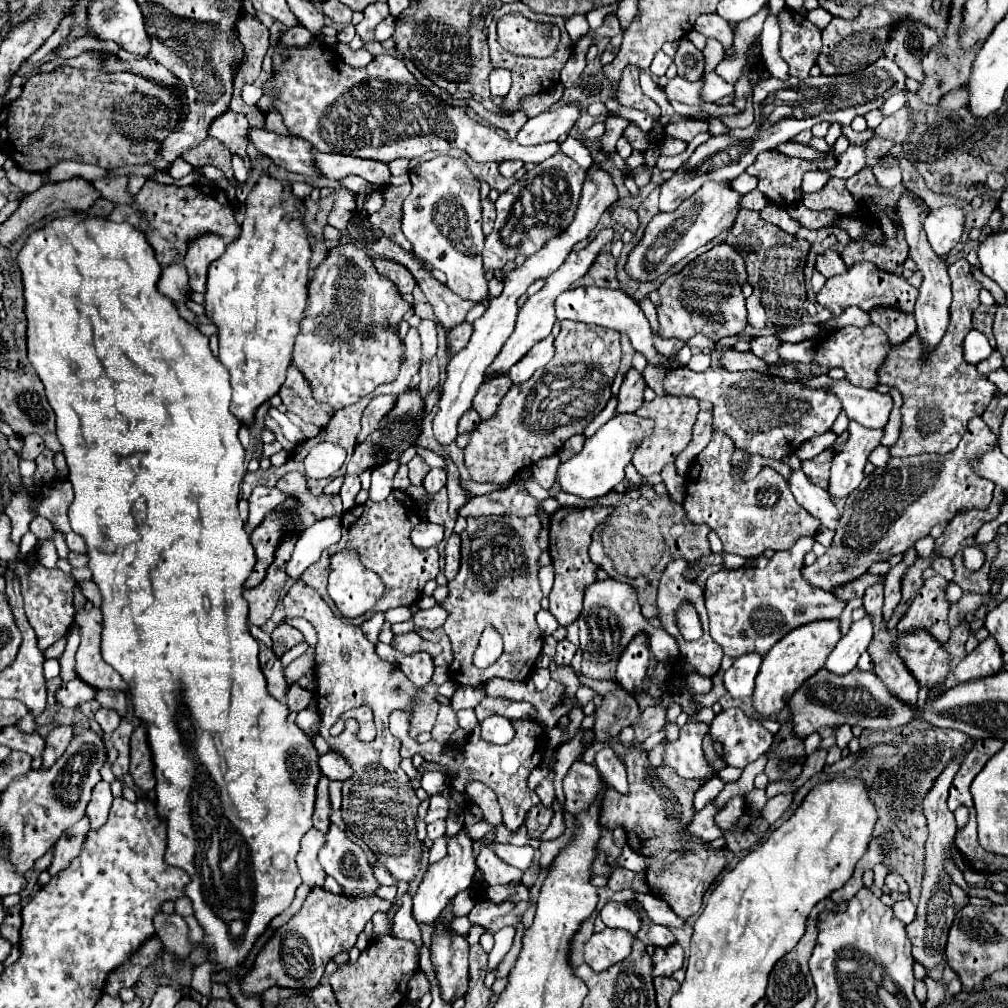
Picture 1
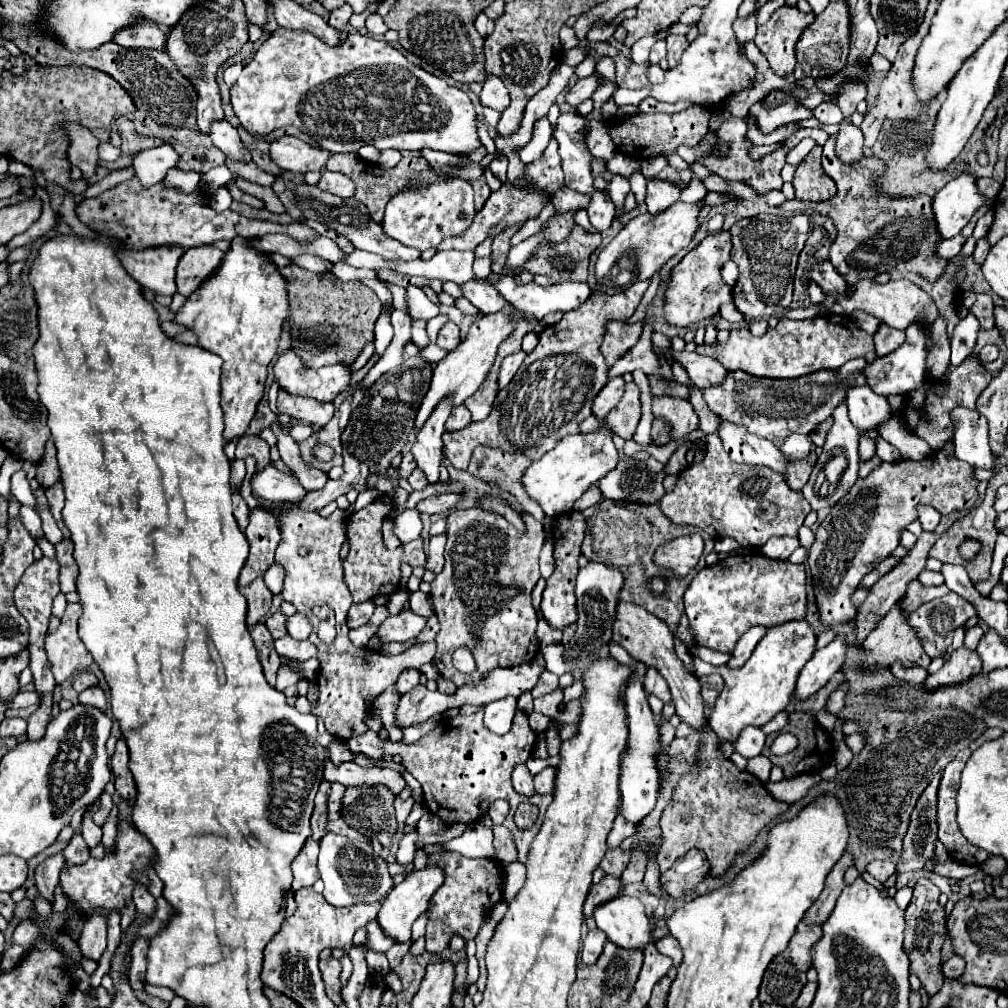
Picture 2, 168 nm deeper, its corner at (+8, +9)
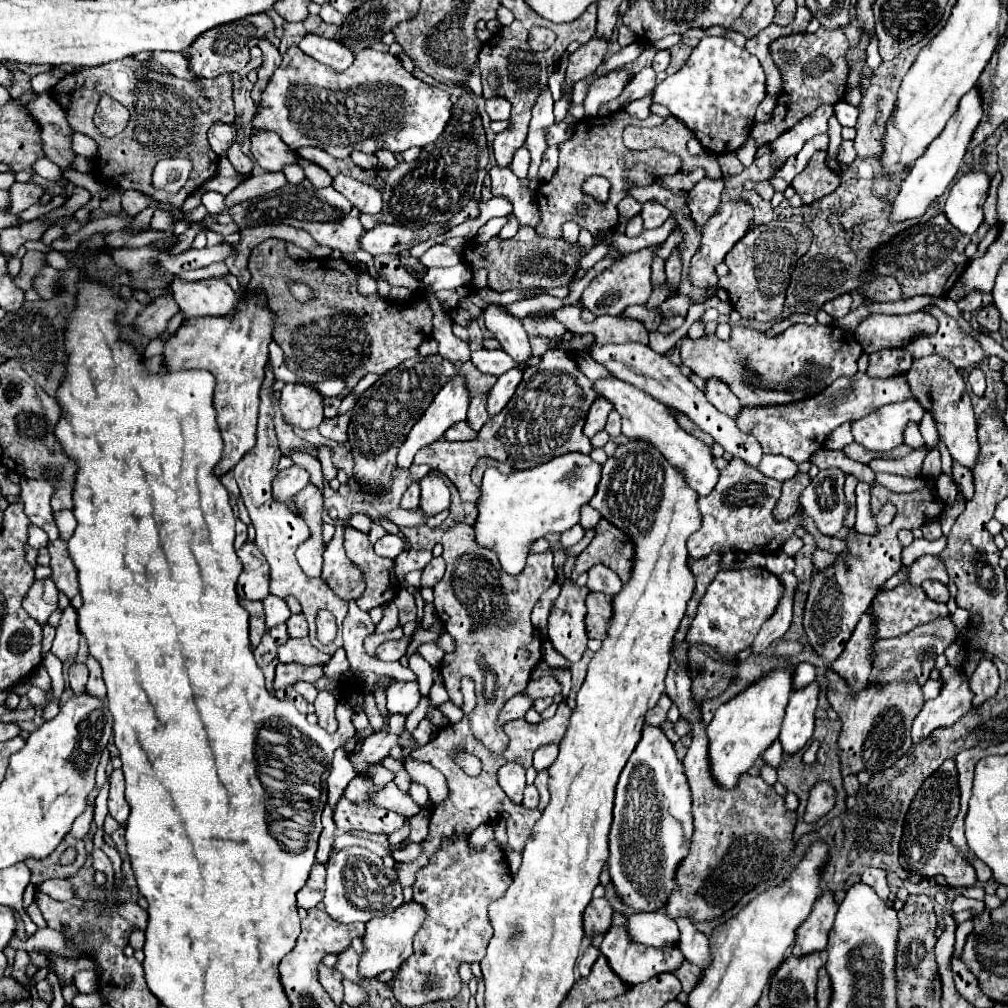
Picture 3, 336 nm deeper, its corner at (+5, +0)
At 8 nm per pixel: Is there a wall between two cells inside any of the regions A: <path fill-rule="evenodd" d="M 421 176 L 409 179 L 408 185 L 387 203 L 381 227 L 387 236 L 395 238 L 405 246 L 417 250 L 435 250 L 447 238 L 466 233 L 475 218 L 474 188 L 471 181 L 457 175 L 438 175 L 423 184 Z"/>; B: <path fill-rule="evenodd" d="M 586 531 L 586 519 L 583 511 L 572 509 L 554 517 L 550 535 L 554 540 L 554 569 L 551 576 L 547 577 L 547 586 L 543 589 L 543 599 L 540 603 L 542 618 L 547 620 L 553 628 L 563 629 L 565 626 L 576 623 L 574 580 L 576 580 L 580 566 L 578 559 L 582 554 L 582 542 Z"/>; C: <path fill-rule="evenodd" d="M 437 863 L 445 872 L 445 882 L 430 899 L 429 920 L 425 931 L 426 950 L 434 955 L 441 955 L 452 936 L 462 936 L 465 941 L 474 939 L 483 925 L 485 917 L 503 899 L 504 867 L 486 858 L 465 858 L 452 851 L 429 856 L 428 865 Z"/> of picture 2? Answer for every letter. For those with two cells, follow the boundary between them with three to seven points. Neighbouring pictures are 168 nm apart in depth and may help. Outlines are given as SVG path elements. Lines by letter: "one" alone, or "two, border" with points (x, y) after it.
A: one
B: one
C: one

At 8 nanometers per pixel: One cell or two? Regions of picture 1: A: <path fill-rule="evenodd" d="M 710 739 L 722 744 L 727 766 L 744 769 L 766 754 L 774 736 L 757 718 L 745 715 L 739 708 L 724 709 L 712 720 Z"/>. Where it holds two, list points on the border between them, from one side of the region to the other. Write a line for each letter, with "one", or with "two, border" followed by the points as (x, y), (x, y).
A: one

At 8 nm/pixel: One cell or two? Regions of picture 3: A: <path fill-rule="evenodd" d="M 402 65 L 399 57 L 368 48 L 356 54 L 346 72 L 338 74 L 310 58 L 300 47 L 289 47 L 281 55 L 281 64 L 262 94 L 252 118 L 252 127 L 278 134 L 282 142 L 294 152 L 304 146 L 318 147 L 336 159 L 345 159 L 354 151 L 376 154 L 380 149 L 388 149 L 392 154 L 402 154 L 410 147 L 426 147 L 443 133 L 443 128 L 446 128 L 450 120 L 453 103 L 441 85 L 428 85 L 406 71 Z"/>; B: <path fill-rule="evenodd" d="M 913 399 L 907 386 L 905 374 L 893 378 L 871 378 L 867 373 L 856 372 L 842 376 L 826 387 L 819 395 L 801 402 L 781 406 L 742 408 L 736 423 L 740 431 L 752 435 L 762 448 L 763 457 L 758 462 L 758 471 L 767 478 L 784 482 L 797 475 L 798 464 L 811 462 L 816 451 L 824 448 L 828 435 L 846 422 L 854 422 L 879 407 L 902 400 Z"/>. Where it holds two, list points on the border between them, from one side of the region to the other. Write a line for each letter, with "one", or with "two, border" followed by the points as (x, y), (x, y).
A: one
B: two, border (763, 454), (783, 454), (797, 464)

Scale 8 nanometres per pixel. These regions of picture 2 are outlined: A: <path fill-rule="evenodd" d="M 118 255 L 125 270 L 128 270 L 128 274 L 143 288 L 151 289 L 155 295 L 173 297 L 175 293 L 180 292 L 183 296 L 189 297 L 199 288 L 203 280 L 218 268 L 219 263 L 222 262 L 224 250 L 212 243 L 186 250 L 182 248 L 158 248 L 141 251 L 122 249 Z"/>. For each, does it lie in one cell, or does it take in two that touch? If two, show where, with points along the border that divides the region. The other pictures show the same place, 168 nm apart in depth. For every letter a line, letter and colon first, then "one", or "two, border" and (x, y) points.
A: two, border (185, 250), (178, 257), (175, 268), (177, 291)

